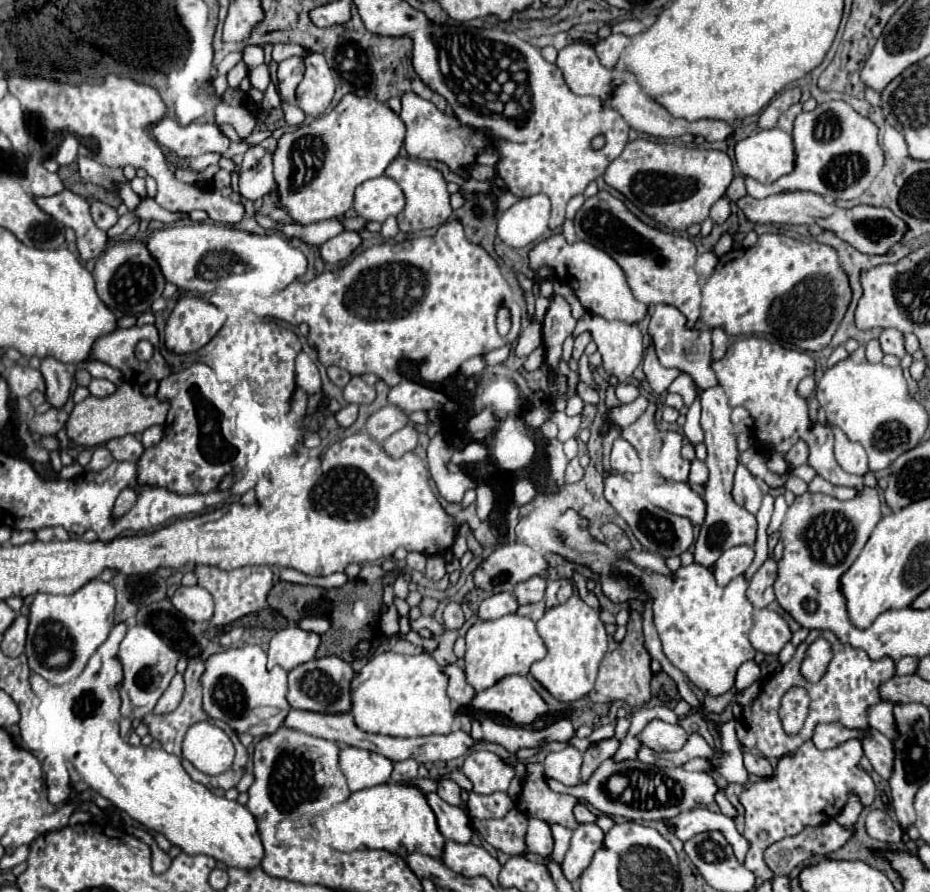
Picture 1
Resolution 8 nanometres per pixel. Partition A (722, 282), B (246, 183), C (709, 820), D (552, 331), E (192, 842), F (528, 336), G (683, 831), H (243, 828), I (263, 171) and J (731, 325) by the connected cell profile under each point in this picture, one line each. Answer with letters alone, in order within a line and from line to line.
A J
B I
C G
D
E H
F

